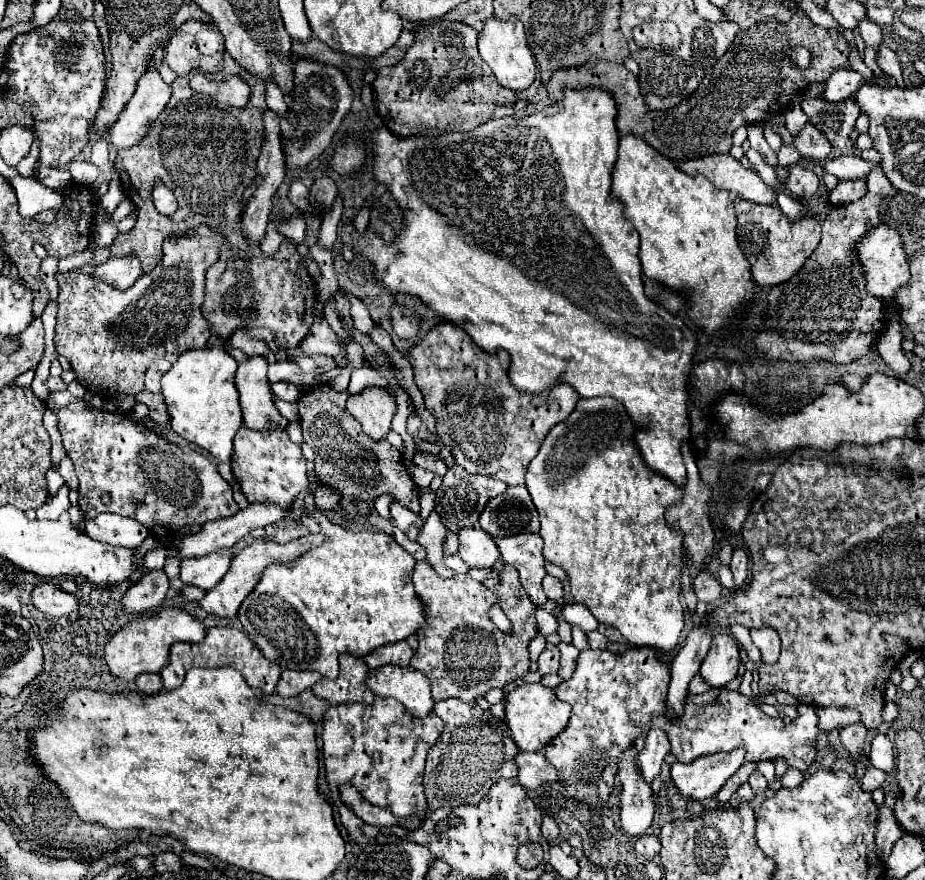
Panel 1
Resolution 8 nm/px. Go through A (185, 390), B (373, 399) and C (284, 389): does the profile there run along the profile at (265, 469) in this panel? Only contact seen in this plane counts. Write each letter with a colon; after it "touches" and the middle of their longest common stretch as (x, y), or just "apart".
A: touches (233, 440)
B: apart
C: apart

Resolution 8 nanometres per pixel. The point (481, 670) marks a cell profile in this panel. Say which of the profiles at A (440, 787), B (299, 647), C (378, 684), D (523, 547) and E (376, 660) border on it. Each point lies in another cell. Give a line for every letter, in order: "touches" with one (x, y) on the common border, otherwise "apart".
A: touches (457, 699)
B: touches (419, 597)
C: touches (427, 677)
D: touches (521, 583)
E: touches (411, 658)

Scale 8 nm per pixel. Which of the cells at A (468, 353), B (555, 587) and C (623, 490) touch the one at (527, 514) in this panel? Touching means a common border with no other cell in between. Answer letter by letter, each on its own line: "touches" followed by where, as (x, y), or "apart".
A: touches (516, 485)
B: apart
C: touches (535, 507)

